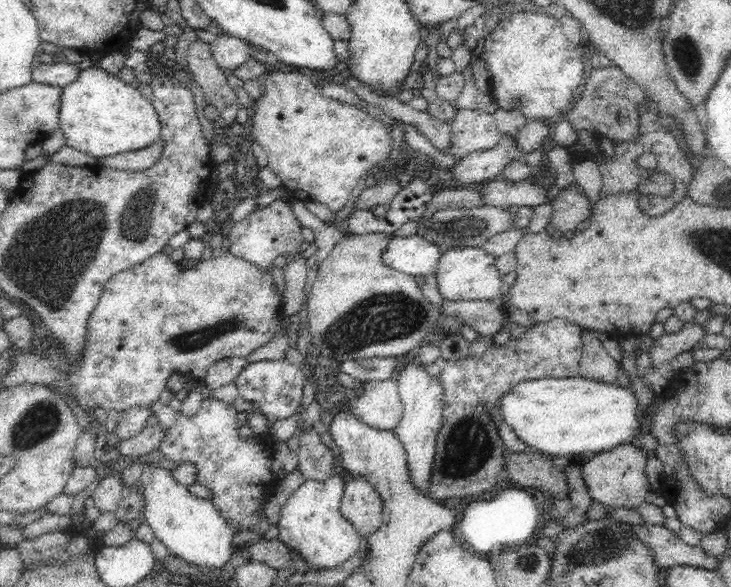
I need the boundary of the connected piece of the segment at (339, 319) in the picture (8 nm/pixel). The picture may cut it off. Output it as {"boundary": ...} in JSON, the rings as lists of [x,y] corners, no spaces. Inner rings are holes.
{"boundary":[[[393,234],[345,236],[334,250],[318,265],[317,277],[308,296],[308,324],[312,344],[332,360],[360,360],[363,358],[388,358],[405,354],[421,346],[422,338],[433,332],[440,311],[422,294],[414,276],[388,268],[383,263],[383,252]]]}

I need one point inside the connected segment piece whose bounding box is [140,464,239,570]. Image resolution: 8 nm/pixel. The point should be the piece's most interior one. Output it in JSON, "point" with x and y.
{"point":[192,529]}

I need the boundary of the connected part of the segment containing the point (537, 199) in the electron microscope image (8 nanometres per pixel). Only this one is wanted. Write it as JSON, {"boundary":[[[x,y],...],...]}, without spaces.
{"boundary":[[[499,177],[479,186],[483,204],[508,209],[510,206],[540,206],[547,199],[546,189],[536,181],[509,182]]]}

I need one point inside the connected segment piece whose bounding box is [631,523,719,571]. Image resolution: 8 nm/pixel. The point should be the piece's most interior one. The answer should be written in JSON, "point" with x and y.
{"point":[668,549]}

